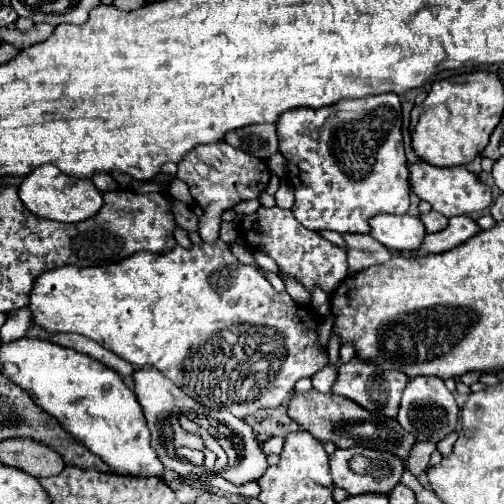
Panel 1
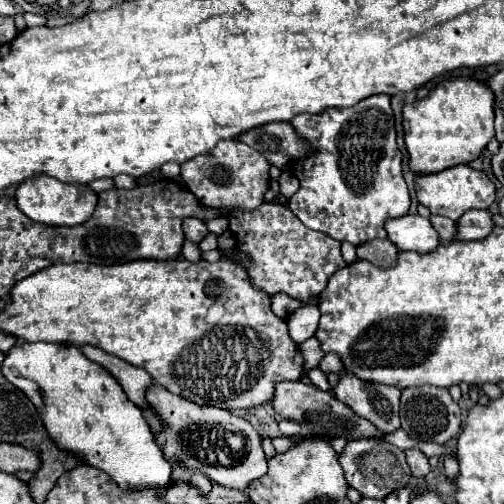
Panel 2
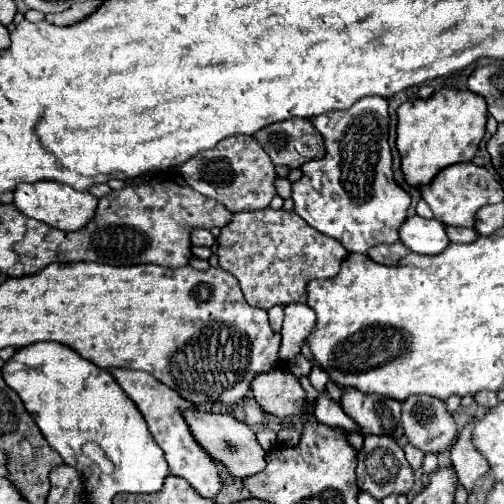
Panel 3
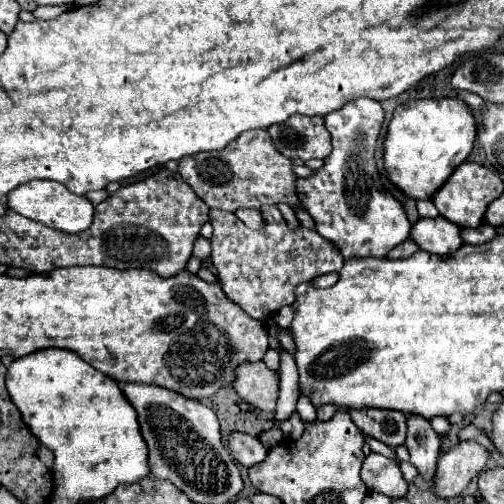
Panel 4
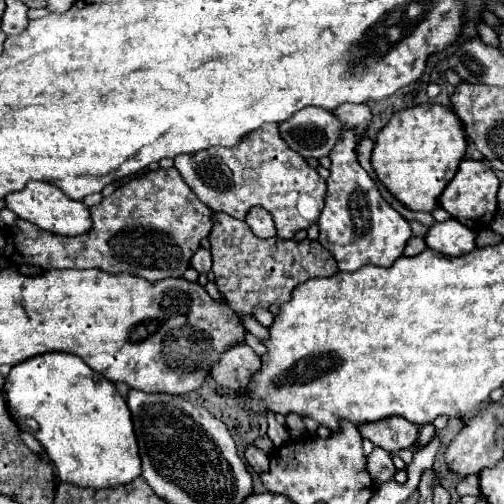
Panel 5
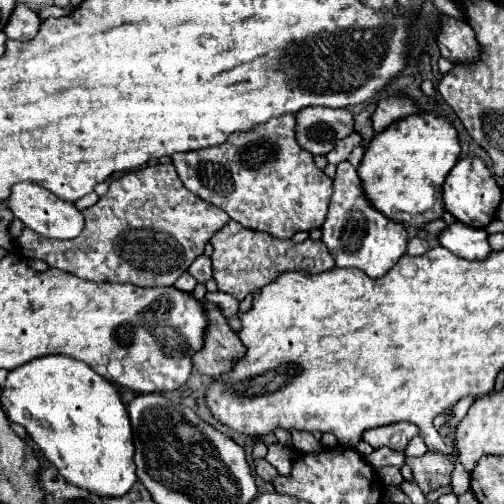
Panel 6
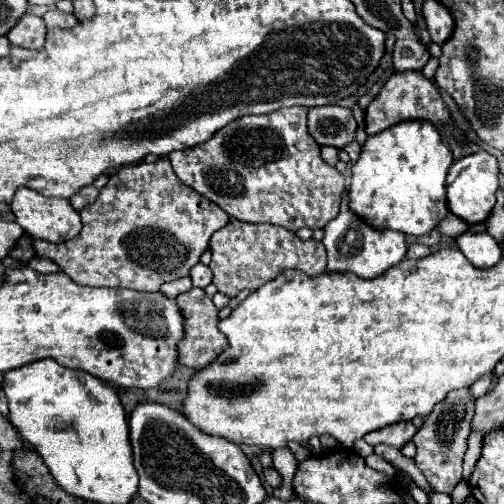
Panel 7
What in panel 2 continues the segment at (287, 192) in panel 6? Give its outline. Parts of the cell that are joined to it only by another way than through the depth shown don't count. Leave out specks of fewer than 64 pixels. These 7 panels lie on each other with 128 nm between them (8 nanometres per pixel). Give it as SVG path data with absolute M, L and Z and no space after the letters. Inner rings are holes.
M220 140L212 152L194 156L182 164L182 180L194 192L194 196L212 208L246 208L254 210L264 202L264 194L270 186L270 164L240 140Z

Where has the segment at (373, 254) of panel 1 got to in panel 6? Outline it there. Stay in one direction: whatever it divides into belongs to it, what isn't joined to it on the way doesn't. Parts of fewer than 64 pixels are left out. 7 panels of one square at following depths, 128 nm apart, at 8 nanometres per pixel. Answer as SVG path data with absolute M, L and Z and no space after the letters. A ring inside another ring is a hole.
M410 238L408 240L408 254L410 256L420 256L420 254L424 254L428 250L428 242L426 240L422 240L422 238Z

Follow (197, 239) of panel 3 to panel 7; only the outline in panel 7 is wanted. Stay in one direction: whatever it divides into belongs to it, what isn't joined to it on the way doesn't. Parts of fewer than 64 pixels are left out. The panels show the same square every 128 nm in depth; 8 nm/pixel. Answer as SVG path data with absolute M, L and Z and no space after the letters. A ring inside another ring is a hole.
M196 264L196 266L190 270L190 278L192 278L194 286L204 288L204 286L208 286L208 284L212 282L212 272L210 272L210 268L204 266L204 264Z

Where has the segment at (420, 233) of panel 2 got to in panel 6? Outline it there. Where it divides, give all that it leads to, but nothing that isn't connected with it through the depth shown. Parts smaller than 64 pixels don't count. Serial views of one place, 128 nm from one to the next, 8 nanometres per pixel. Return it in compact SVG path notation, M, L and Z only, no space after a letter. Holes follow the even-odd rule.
M454 222L438 238L444 248L466 260L486 260L492 252L484 228L468 228L466 224Z

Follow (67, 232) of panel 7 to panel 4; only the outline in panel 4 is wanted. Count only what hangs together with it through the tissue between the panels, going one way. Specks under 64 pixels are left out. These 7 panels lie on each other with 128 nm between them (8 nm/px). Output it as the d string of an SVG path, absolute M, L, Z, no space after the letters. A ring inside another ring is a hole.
M32 180L32 182L22 184L20 188L12 190L8 194L8 208L18 212L24 218L42 222L50 228L56 228L56 230L62 230L68 234L84 232L92 224L92 216L94 216L94 206L88 198L76 196L76 194L68 192L64 188L64 184L52 182L52 180Z

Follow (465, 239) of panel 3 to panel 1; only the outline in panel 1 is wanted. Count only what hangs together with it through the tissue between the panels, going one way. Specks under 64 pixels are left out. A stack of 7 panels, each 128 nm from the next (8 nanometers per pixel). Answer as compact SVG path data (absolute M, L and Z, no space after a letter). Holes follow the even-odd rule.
M434 210L424 214L424 216L420 216L420 220L424 222L426 232L440 232L440 230L444 230L448 226L448 218L442 216L440 212L434 212Z

